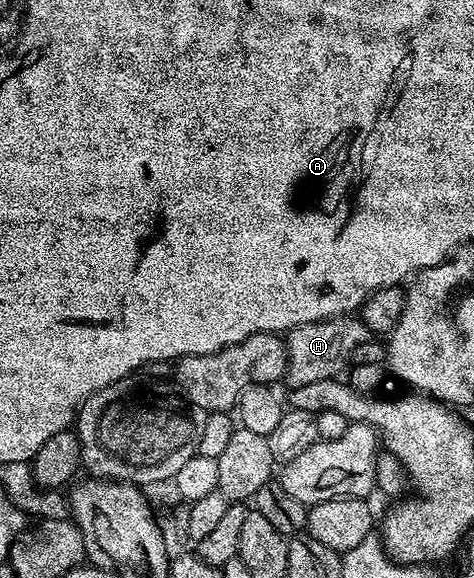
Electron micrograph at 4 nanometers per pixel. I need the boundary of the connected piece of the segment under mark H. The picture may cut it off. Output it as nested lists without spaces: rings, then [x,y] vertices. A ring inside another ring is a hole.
[[[354,315],[331,317],[315,324],[300,325],[288,331],[286,350],[288,367],[285,370],[284,383],[288,389],[301,388],[315,384],[318,380],[338,377],[352,361],[355,348],[372,339],[372,334],[360,318]]]

